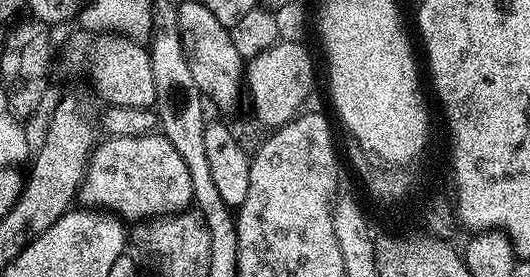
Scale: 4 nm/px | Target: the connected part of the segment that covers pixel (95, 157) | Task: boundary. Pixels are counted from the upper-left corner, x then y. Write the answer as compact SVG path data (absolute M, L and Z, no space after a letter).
M163 134L100 141L90 157L79 200L90 210L116 214L122 221L144 222L155 216L184 212L193 204L193 182L187 162Z

